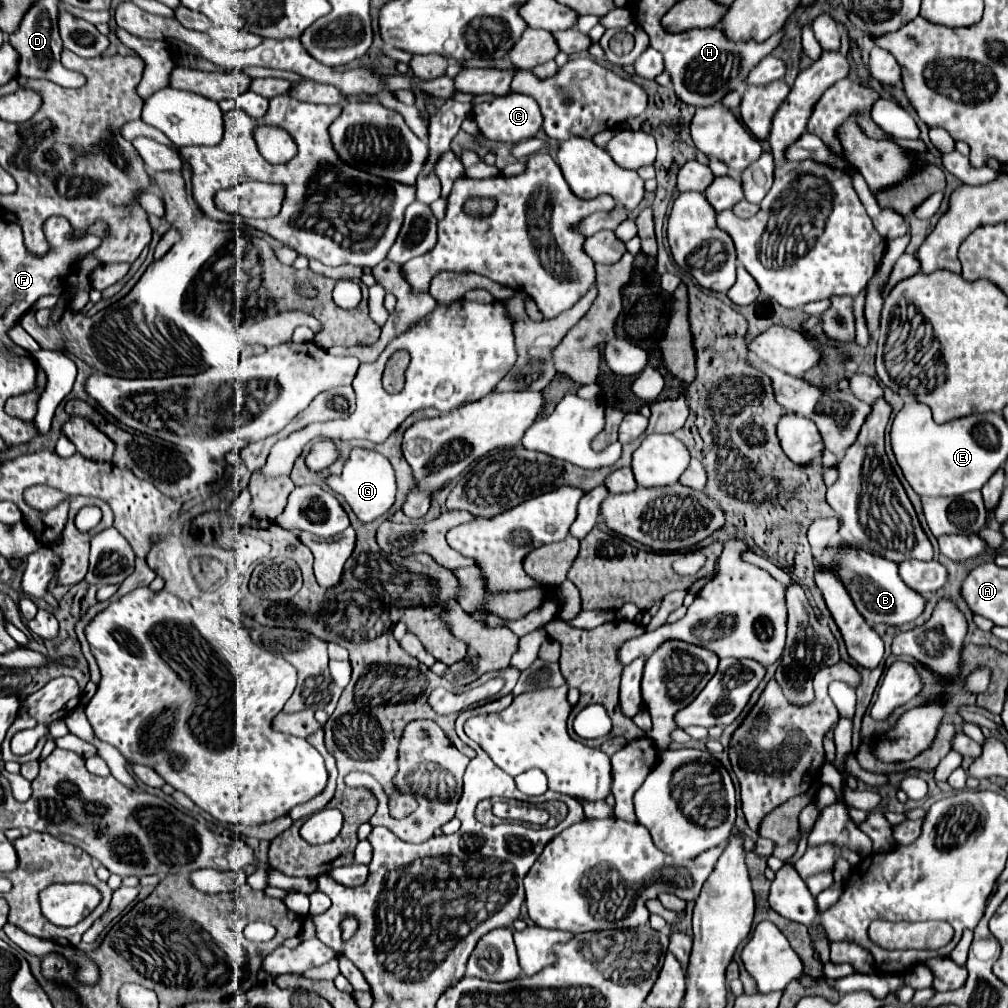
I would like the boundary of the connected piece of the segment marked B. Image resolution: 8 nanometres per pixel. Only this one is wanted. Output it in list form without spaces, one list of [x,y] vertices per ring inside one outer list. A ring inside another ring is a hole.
[[[837,545],[827,547],[819,557],[815,557],[815,561],[819,567],[831,569],[845,583],[845,587],[849,587],[849,593],[857,609],[869,623],[903,625],[915,621],[925,609],[927,599],[901,581],[897,563],[893,561],[887,561],[867,551],[853,551],[853,547],[837,547]]]

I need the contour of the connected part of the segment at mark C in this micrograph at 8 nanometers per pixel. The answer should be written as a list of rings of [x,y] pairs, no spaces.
[[[509,93],[507,97],[497,97],[491,103],[477,103],[473,107],[473,119],[477,121],[479,131],[485,135],[485,139],[501,143],[519,143],[523,139],[531,139],[543,125],[543,115],[537,101],[521,93]]]

